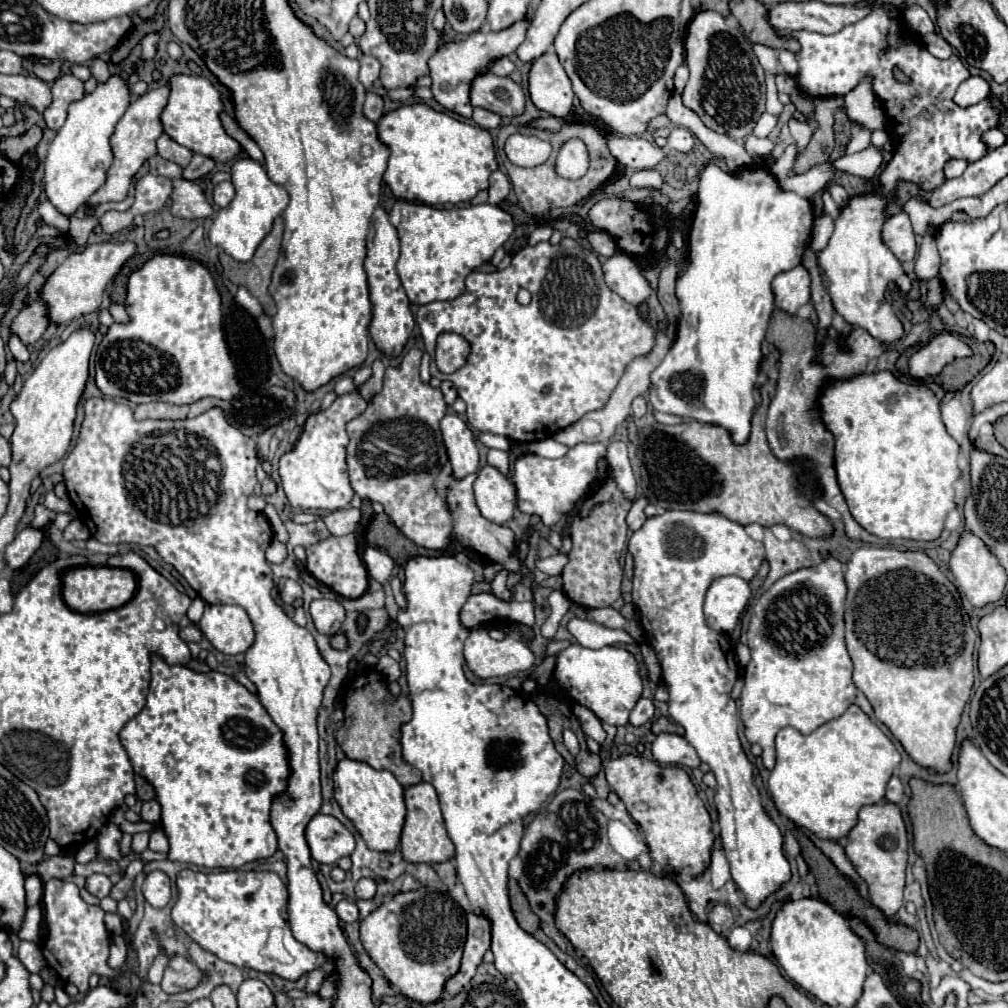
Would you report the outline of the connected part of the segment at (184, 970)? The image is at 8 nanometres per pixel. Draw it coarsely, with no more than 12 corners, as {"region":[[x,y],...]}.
{"region":[[173,955],[161,989],[181,993],[193,989],[203,973],[181,955]]}

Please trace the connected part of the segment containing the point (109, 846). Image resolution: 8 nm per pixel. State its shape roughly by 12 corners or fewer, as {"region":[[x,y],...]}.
{"region":[[115,823],[101,827],[97,835],[103,859],[121,859],[123,831]]}

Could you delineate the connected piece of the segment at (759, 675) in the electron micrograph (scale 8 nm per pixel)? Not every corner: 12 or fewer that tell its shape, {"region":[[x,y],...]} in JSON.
{"region":[[835,557],[755,603],[745,737],[809,735],[855,701]]}

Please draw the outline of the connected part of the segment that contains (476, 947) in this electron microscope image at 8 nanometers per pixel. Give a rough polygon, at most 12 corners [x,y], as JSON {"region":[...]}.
{"region":[[467,915],[461,967],[447,979],[455,995],[471,981],[487,949],[489,921]]}

